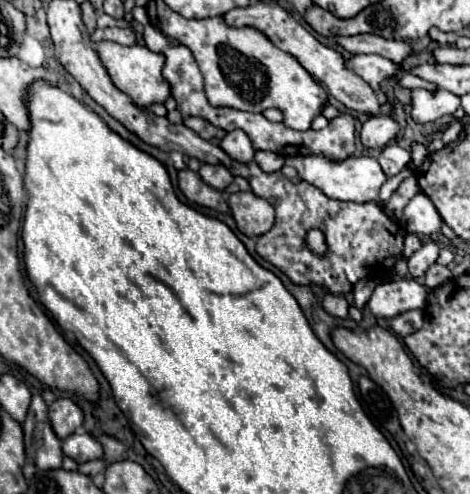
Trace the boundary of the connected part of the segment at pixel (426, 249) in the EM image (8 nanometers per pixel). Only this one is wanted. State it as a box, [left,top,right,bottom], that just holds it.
[408,242,438,278]

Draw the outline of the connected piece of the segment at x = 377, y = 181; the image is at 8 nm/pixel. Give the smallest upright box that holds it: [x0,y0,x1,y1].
[286,154,386,204]

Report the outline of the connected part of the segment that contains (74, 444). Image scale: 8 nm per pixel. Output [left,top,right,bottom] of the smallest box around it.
[62,434,102,464]

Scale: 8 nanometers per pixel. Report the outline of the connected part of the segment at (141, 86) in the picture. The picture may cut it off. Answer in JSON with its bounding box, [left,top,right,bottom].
[96,42,170,108]

